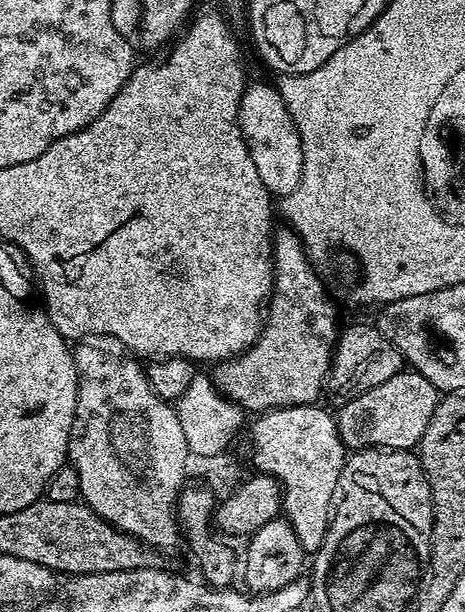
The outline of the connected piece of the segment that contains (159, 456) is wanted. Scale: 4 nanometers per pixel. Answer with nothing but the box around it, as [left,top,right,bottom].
[68,344,192,552]

